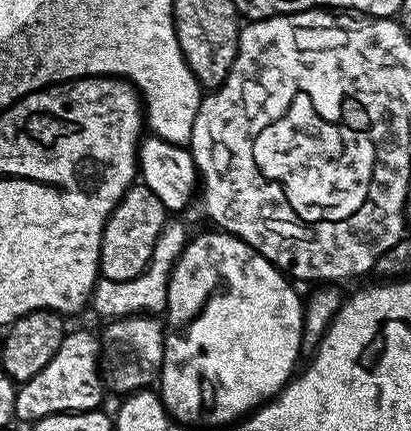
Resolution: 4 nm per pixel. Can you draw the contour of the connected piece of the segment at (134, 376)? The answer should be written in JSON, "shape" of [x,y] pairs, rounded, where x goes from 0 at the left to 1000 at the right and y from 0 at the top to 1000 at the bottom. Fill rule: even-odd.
{"shape":[[[370,729],[311,731],[304,738],[277,738],[253,754],[255,770],[243,770],[246,831],[241,861],[251,889],[287,921],[321,916],[328,907],[370,900],[384,886],[392,865],[392,840],[401,826],[401,773],[389,738]]]}

